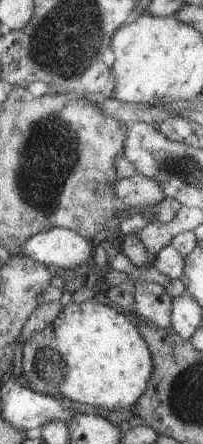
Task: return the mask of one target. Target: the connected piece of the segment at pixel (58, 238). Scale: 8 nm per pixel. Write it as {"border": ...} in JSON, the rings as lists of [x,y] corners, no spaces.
{"border":[[[53,227],[27,238],[16,254],[46,266],[77,268],[91,258],[93,248],[75,231]]]}

